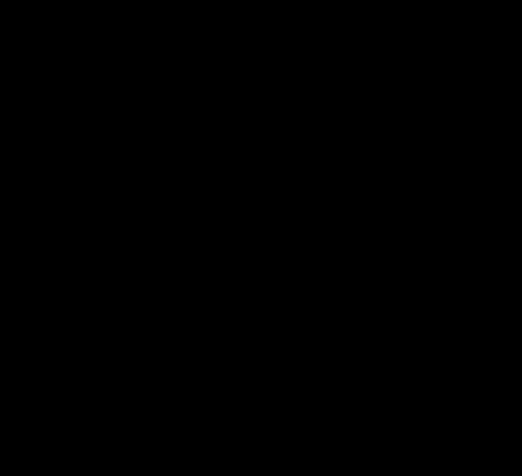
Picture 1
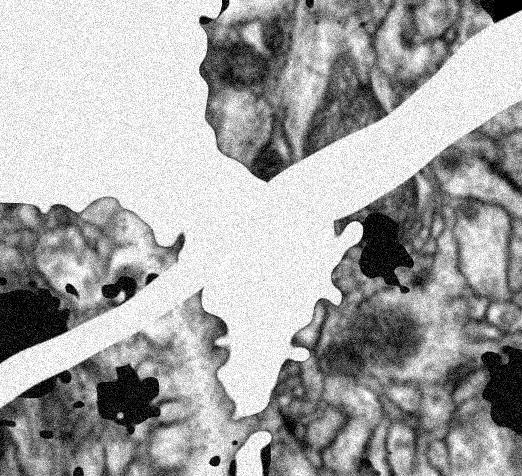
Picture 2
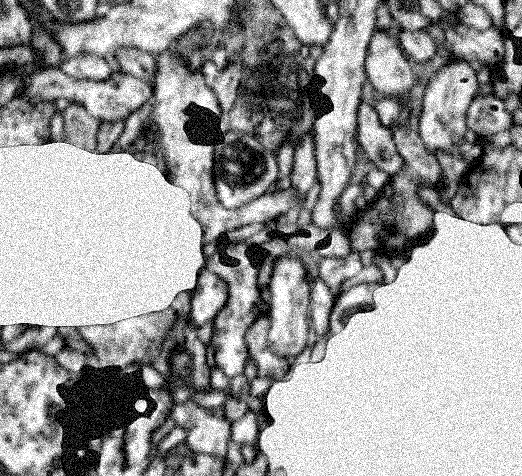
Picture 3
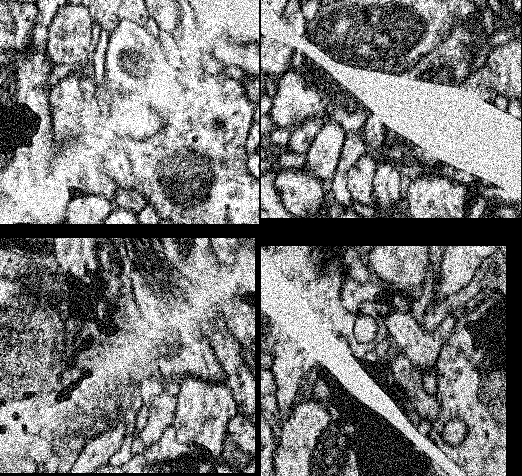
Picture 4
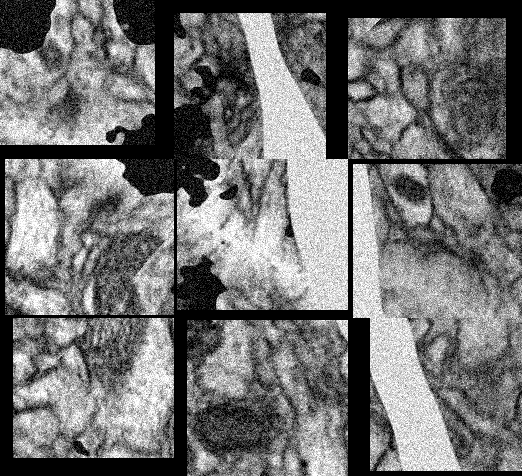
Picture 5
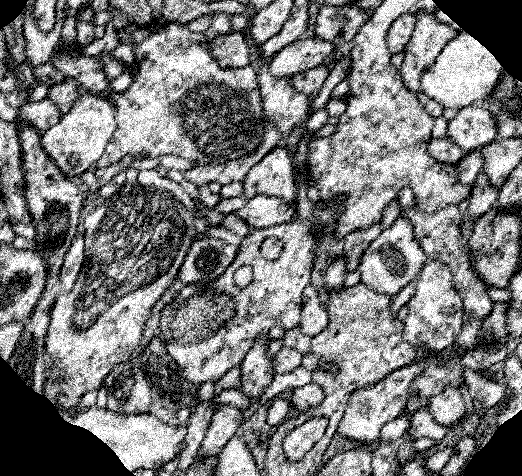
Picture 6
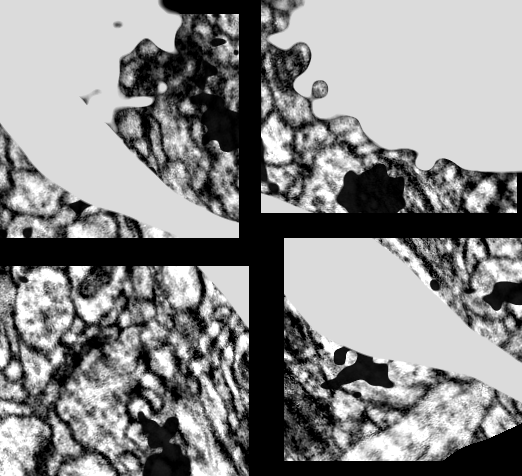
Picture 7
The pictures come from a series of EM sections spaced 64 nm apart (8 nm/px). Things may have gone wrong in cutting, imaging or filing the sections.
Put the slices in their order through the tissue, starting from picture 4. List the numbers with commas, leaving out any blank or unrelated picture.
4, 6, 2, 5, 7, 3

